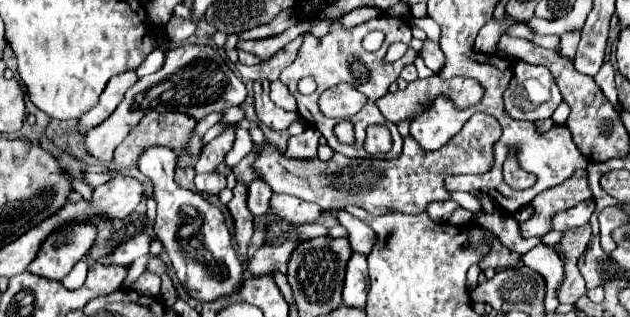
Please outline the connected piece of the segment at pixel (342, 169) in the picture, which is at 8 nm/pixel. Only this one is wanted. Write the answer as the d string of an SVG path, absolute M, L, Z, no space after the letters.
M474 114L460 134L456 134L438 152L426 152L412 136L403 139L403 150L398 160L358 160L334 154L332 160L286 160L264 142L264 134L258 126L250 128L252 142L262 148L254 162L254 168L262 180L270 184L274 192L298 196L306 202L318 204L322 210L344 208L348 204L366 208L370 214L402 212L422 214L434 200L450 200L450 190L444 188L444 180L454 174L484 174L494 164L494 144L500 138L500 124L488 114Z

